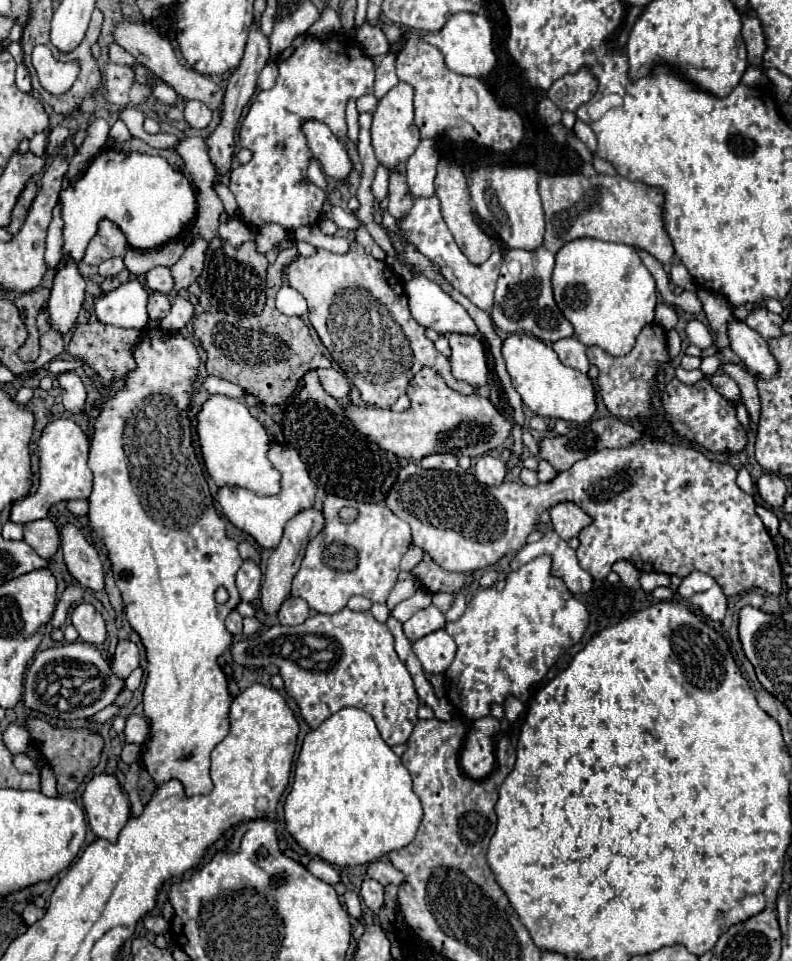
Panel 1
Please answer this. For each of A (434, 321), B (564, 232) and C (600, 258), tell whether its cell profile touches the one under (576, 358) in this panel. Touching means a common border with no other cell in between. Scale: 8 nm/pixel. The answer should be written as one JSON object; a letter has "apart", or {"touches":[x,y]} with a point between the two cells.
{"A":"apart","B":"apart","C":{"touches":[580,340]}}

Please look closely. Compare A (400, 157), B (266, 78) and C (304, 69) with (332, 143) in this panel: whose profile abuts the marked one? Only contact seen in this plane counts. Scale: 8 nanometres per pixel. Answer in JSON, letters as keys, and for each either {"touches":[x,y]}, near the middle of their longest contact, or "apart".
{"A":"apart","B":"apart","C":{"touches":[305,133]}}

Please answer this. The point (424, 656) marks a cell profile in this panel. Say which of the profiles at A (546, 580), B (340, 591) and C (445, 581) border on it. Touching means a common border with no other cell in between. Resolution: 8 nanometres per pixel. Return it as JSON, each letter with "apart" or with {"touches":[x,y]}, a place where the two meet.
{"A":{"touches":[456,648]},"B":"apart","C":"apart"}

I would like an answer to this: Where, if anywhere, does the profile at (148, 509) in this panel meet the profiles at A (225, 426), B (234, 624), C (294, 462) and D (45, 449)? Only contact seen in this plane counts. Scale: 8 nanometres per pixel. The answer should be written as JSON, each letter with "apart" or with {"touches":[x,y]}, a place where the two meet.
{"A":{"touches":[203,467]},"B":{"touches":[226,626]},"C":{"touches":[225,518]},"D":{"touches":[89,467]}}

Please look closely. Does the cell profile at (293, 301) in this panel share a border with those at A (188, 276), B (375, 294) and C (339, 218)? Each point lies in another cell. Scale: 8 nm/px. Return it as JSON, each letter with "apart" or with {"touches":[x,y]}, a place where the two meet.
{"A":"apart","B":{"touches":[300,295]},"C":"apart"}

